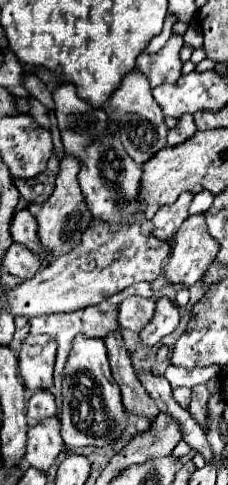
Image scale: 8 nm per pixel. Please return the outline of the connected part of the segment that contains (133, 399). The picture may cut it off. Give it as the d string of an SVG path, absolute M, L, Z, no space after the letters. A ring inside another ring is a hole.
M117 329L117 333L109 333L109 337L103 343L107 347L113 379L117 381L117 385L121 389L121 399L123 399L125 409L153 421L157 417L159 409L157 409L155 401L147 395L143 385L139 383L139 379L131 367L131 359L127 355L121 331Z

